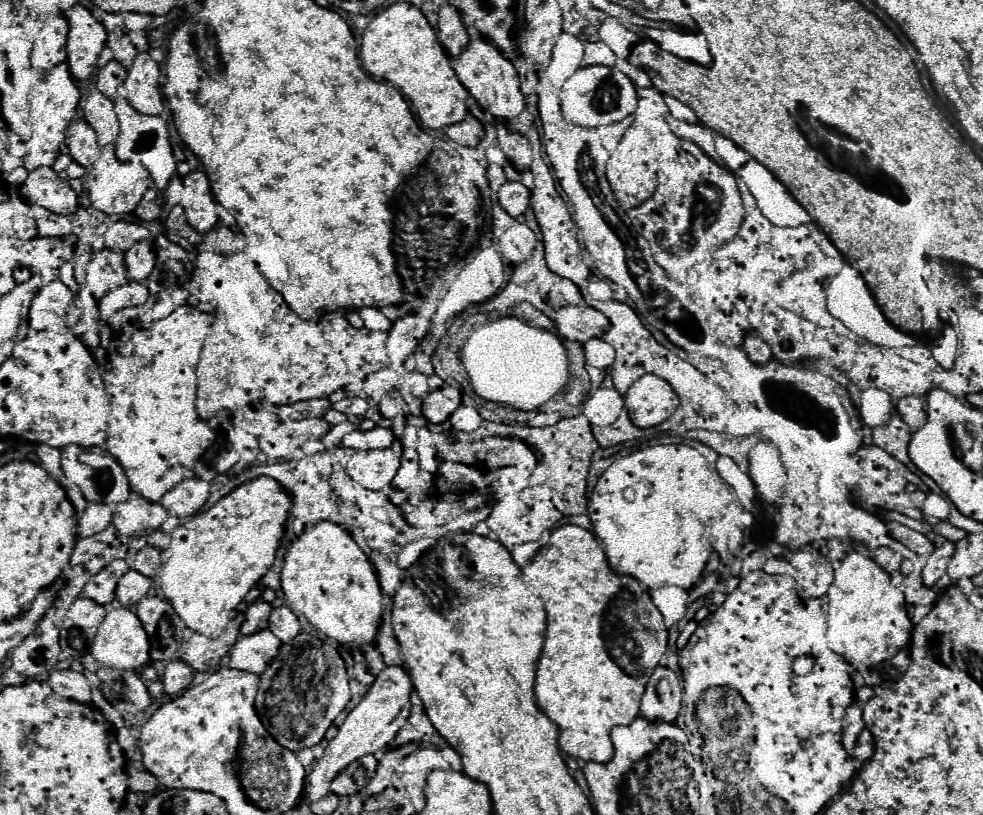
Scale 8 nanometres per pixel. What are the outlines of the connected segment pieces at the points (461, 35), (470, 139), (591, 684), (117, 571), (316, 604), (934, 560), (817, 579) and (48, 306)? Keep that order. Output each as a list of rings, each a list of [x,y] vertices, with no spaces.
[[[443,7],[439,13],[439,43],[447,49],[451,57],[461,55],[465,47],[471,43],[457,11],[453,7]]]
[[[467,113],[465,119],[461,119],[461,123],[447,125],[443,129],[443,133],[453,143],[459,143],[459,145],[477,145],[479,137],[483,135],[483,127],[481,127],[481,123],[473,115]]]
[[[565,523],[553,529],[549,545],[553,546],[535,553],[523,567],[525,589],[537,595],[547,611],[545,643],[533,671],[535,699],[539,709],[559,727],[561,752],[574,759],[605,763],[613,753],[609,741],[611,729],[631,723],[639,715],[639,701],[655,661],[659,665],[659,659],[667,651],[667,629],[647,591],[643,599],[641,583],[637,583],[631,575],[617,575],[609,571],[607,555],[591,533]]]
[[[115,559],[111,561],[107,567],[103,567],[83,589],[83,597],[99,603],[99,605],[107,605],[113,601],[113,591],[119,583],[119,579],[123,577],[123,573],[129,569],[129,565],[123,559]]]
[[[333,521],[311,523],[287,547],[281,567],[281,591],[291,611],[303,615],[298,617],[302,632],[359,649],[365,649],[377,633],[383,611],[381,587],[355,539]]]
[[[943,541],[943,545],[933,547],[933,551],[929,551],[923,557],[923,567],[921,567],[921,579],[927,587],[933,587],[945,573],[947,573],[947,563],[953,555],[953,543],[951,541]]]
[[[797,549],[793,553],[785,553],[783,557],[799,571],[797,573],[799,583],[807,595],[811,595],[811,597],[825,595],[827,587],[833,581],[833,565],[825,557],[803,551],[803,549]]]
[[[55,279],[49,285],[43,285],[33,297],[29,307],[29,325],[35,331],[47,329],[51,325],[51,319],[55,315],[63,315],[63,311],[69,305],[71,305],[71,291],[59,279]]]

